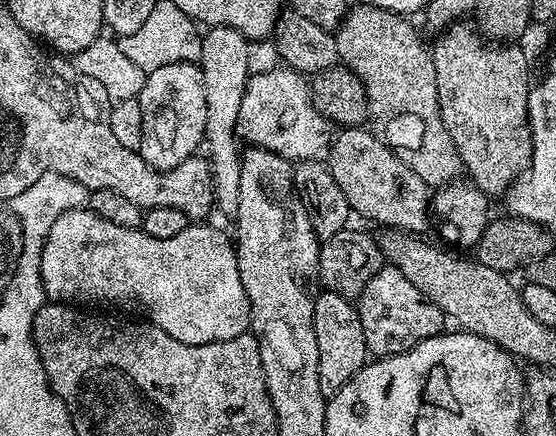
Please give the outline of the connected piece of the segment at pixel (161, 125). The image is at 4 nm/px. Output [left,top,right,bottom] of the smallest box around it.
[136,63,207,170]

